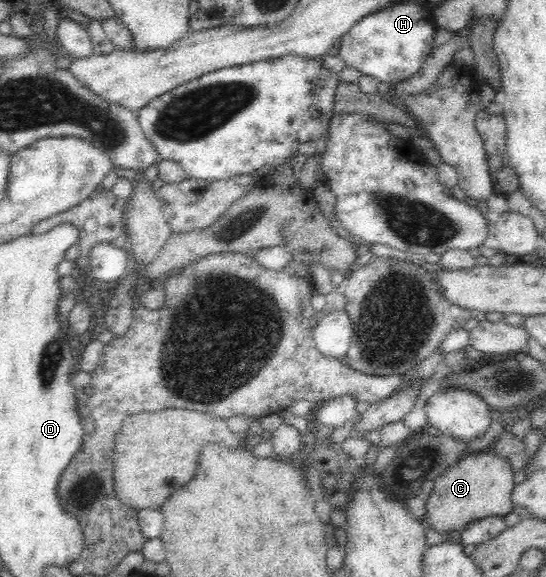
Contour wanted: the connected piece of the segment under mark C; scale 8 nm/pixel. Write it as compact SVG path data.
M490 449L466 454L460 461L451 465L434 479L433 491L426 496L426 519L421 521L422 526L436 530L445 536L451 531L458 531L460 534L471 523L491 516L502 516L513 511L511 491L515 486L514 473L511 463L501 455L496 455Z

